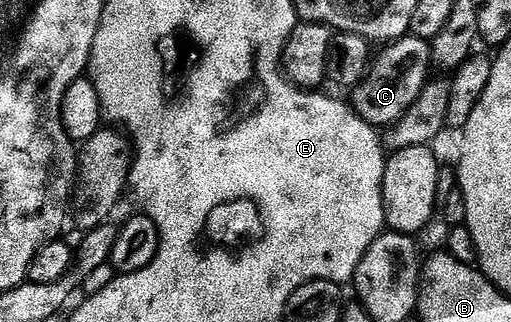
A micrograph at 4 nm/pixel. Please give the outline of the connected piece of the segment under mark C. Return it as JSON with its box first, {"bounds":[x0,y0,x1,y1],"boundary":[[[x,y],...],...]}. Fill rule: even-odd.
{"bounds":[353,36,432,127],"boundary":[[[405,36],[390,42],[383,54],[376,56],[367,77],[353,90],[353,108],[369,124],[376,127],[391,127],[402,119],[421,95],[432,76],[431,46],[420,37]]]}

